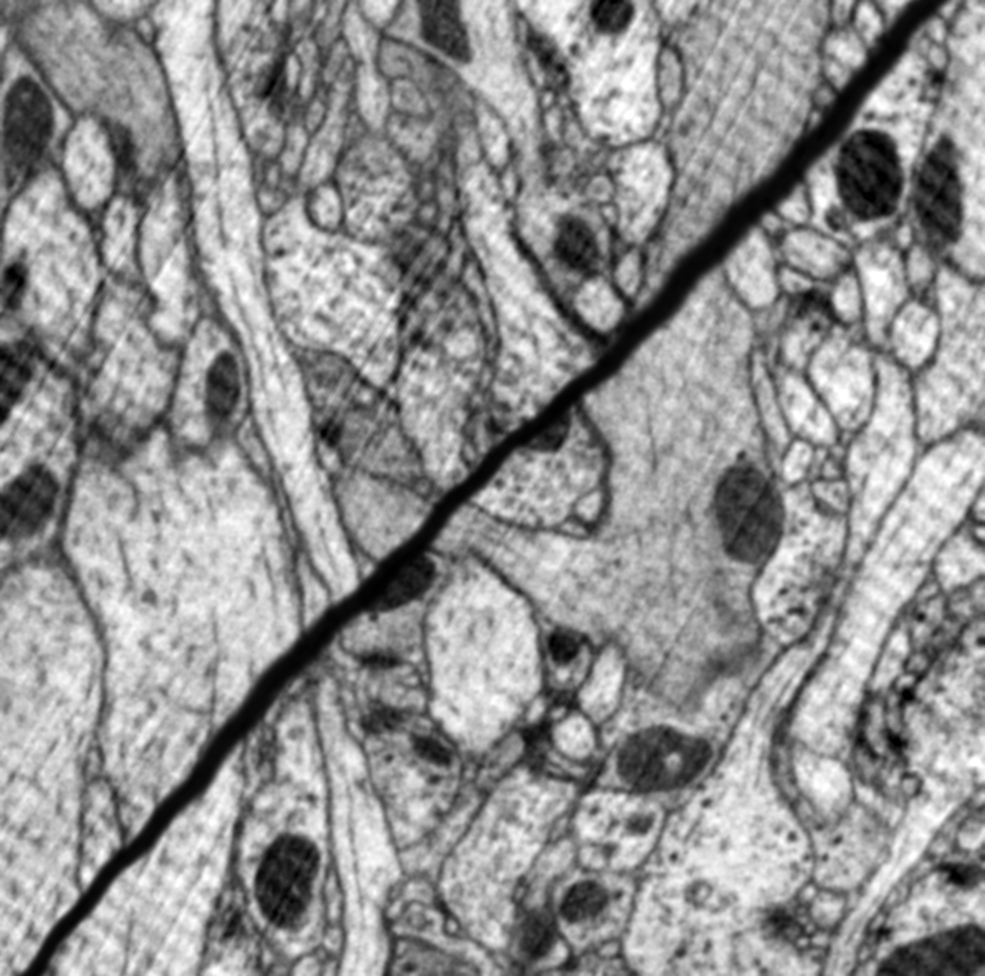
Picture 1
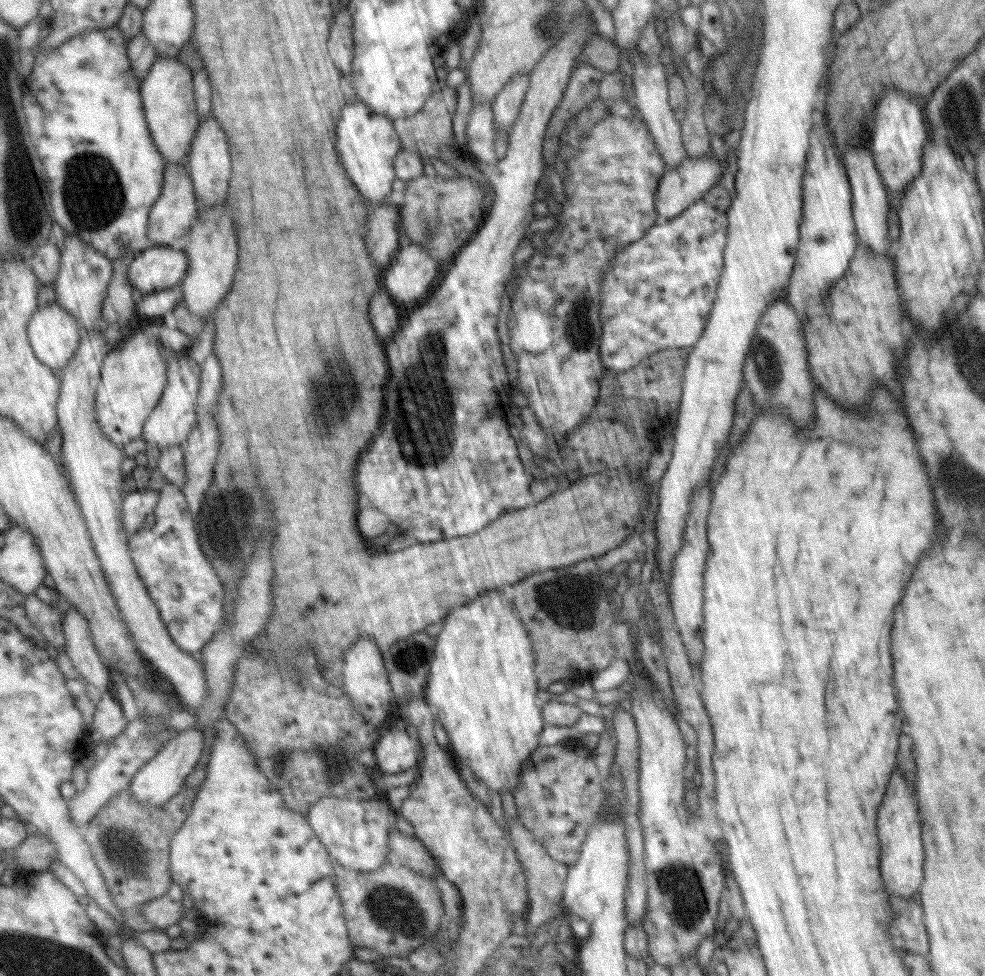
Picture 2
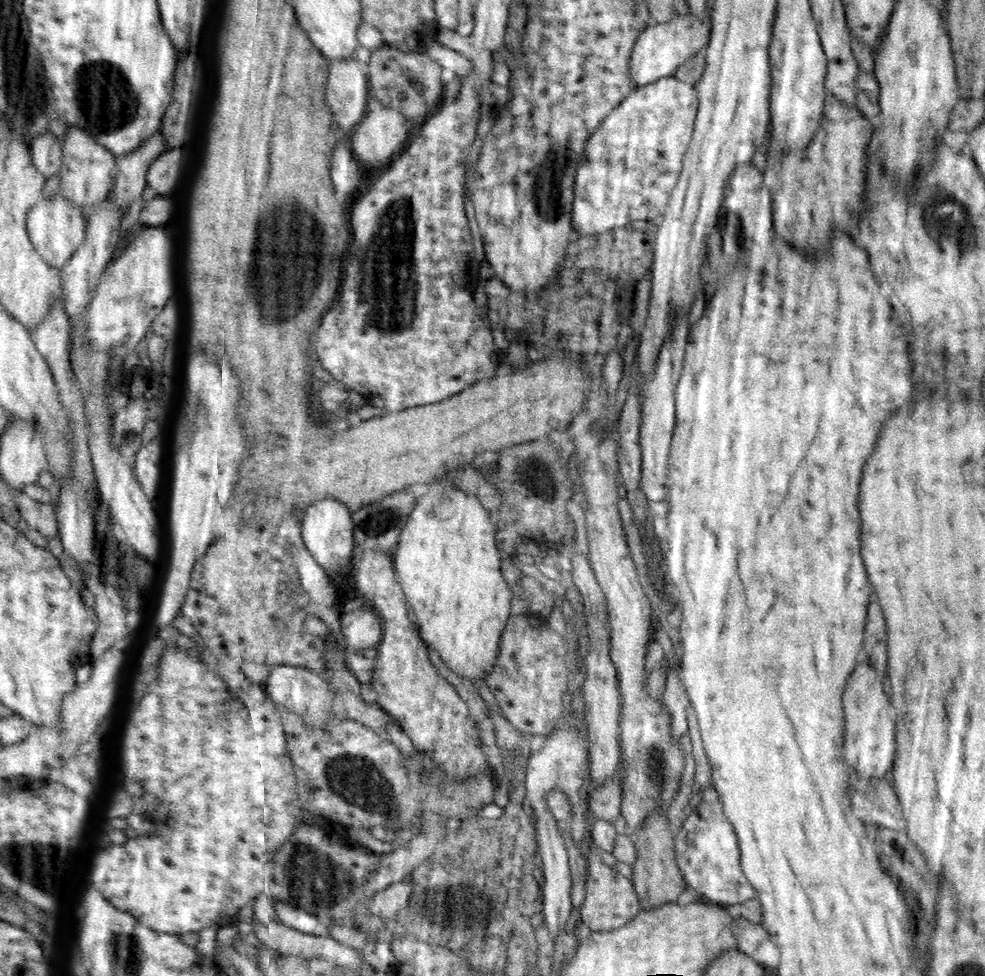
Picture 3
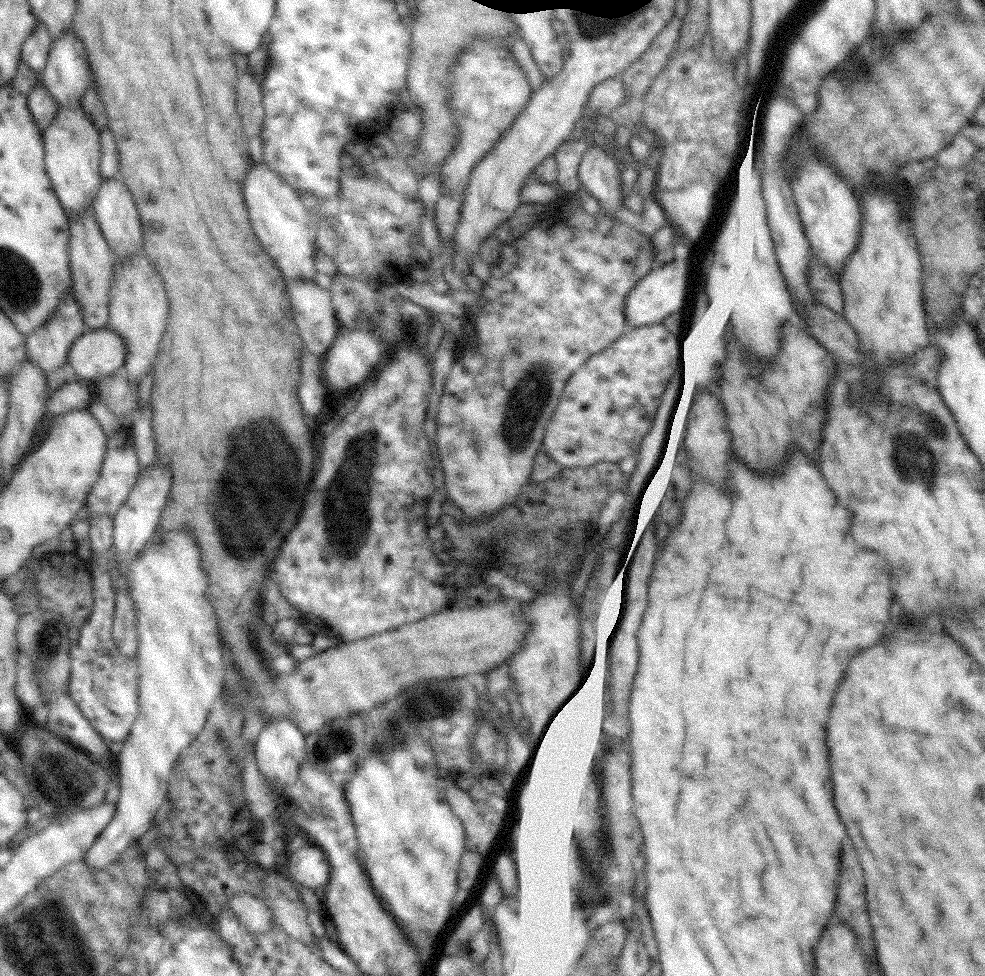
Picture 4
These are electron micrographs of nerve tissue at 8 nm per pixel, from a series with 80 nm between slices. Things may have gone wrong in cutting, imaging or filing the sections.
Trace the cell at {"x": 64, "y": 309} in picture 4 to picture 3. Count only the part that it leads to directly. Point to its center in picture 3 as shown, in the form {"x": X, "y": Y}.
{"x": 131, "y": 183}

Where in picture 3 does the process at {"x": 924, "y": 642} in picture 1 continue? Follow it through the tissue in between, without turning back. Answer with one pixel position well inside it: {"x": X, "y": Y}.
{"x": 40, "y": 516}

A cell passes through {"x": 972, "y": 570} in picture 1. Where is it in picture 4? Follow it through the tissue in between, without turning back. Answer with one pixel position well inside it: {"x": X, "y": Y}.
{"x": 40, "y": 501}

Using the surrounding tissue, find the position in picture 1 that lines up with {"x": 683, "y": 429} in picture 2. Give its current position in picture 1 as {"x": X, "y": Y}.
{"x": 310, "y": 438}

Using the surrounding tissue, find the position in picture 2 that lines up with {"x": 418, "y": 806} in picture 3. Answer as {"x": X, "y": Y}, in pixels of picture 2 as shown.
{"x": 451, "y": 935}

